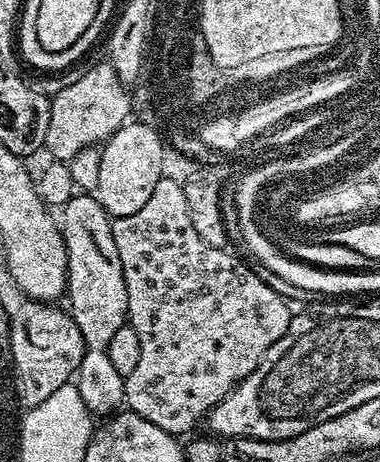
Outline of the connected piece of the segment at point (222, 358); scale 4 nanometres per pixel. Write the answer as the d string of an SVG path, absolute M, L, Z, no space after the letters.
M161 177L160 183L150 192L150 200L134 216L115 219L112 223L114 232L114 244L118 244L118 260L122 260L122 276L126 280L126 304L128 305L127 325L138 332L138 344L142 347L142 356L138 356L138 368L130 372L130 376L124 379L124 401L131 413L142 416L142 420L150 420L150 424L156 424L167 434L181 436L187 430L192 430L196 425L203 423L217 405L232 390L235 390L245 378L249 378L256 371L256 366L264 358L264 353L276 342L279 342L288 333L290 317L288 318L288 306L284 298L272 286L267 286L246 263L240 258L235 258L228 250L210 248L190 220L190 207L186 204L186 192L183 185L174 180Z

